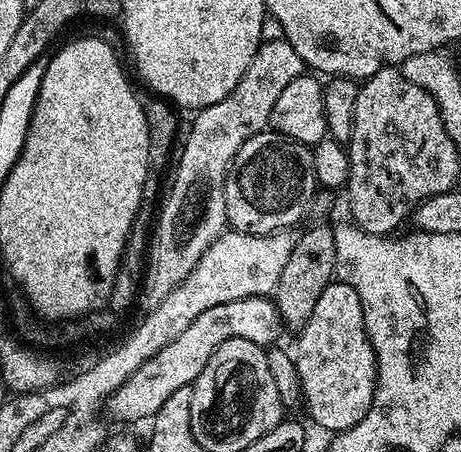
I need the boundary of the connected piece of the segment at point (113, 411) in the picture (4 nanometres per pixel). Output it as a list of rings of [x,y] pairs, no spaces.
[[[257,296],[239,298],[237,301],[223,302],[221,305],[213,306],[209,310],[200,313],[175,342],[167,342],[155,358],[147,358],[119,390],[110,394],[107,401],[108,419],[122,420],[125,424],[133,424],[136,420],[148,421],[175,394],[175,390],[187,388],[192,385],[194,380],[199,378],[203,366],[231,338],[243,338],[247,342],[255,342],[262,346],[273,346],[278,343],[277,340],[283,333],[281,315],[277,305],[273,303],[269,296]]]

